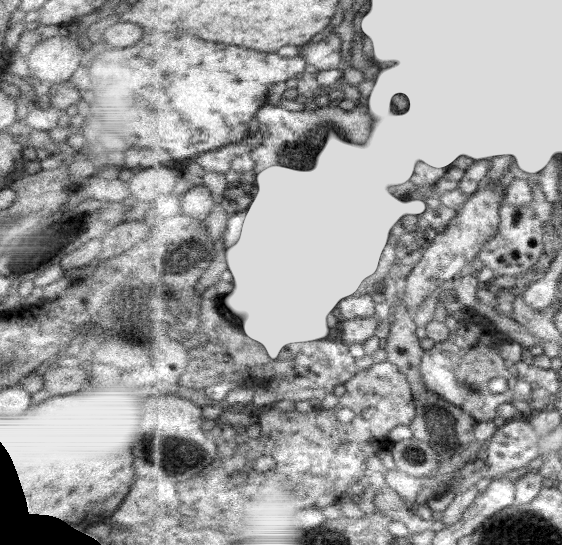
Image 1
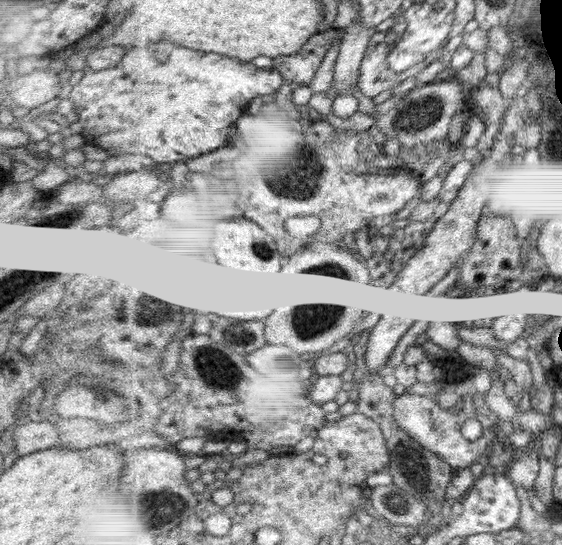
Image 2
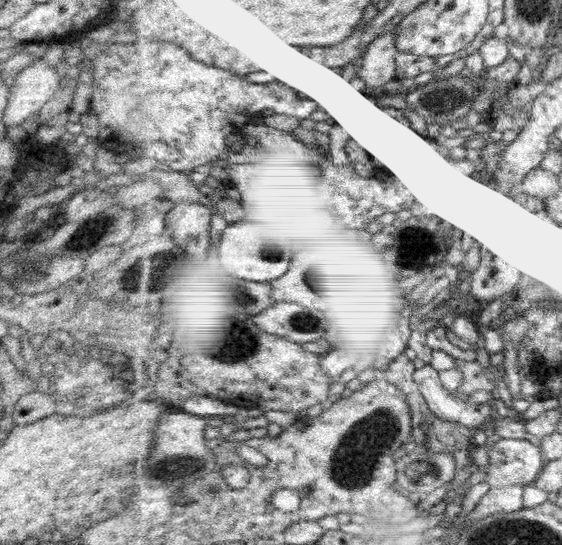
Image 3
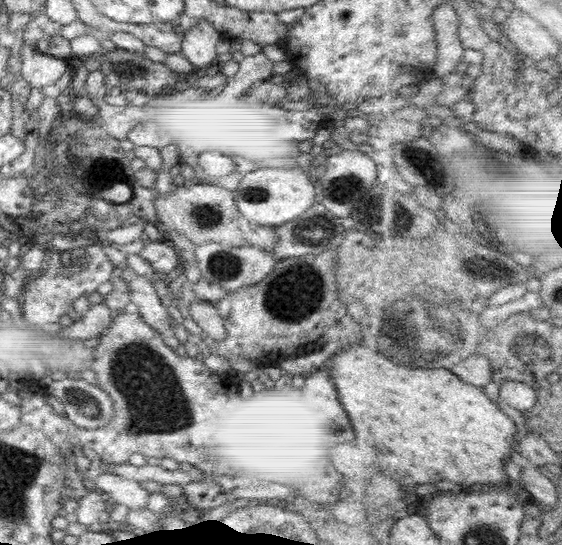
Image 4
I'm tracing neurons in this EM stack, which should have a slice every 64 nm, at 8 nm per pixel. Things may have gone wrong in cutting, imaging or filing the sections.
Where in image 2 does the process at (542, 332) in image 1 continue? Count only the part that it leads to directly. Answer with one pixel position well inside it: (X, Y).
(484, 337)

